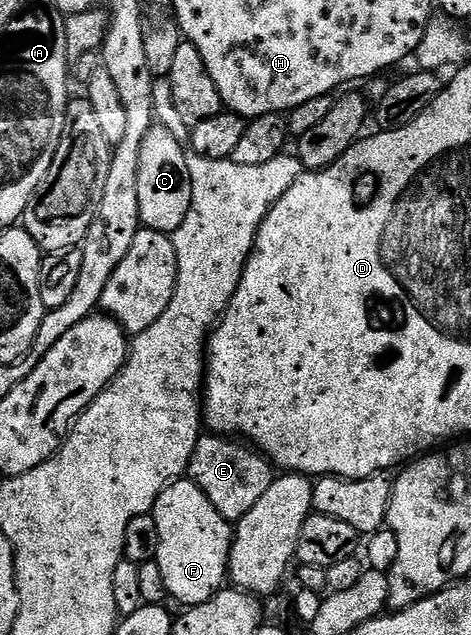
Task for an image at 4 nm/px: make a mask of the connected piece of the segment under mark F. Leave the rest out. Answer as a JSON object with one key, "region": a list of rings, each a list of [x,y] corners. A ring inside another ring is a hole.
{"region":[[[175,479],[166,486],[165,491],[156,499],[153,510],[156,519],[156,535],[158,536],[158,556],[160,575],[164,575],[164,587],[171,598],[182,604],[182,607],[208,603],[212,595],[216,595],[228,581],[230,568],[230,542],[232,540],[231,522],[225,521],[208,503],[208,495],[196,487],[196,483],[189,479]]]}

